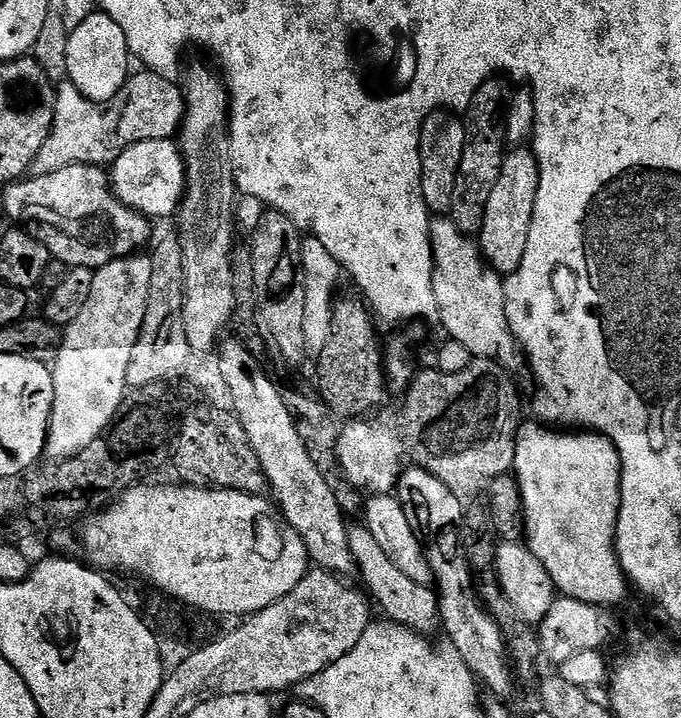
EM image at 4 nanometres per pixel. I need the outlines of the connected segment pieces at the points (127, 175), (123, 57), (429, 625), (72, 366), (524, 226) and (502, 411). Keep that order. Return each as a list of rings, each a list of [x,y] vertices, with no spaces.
[[[175,139],[147,140],[131,144],[110,168],[110,179],[119,201],[136,208],[137,213],[148,218],[172,216],[184,200],[184,187],[188,172],[184,169],[186,157]]]
[[[103,10],[93,11],[91,15],[75,25],[70,36],[70,65],[72,64],[70,80],[84,96],[89,96],[91,100],[97,102],[115,101],[125,91],[130,79],[128,67],[131,66],[132,60],[134,61],[134,53],[128,47],[128,39],[122,26],[118,26],[118,22],[107,16]]]
[[[366,526],[349,527],[348,537],[352,553],[356,555],[359,572],[364,574],[364,580],[368,583],[367,591],[375,600],[375,603],[384,607],[384,612],[389,621],[405,624],[413,632],[432,634],[432,631],[441,627],[440,601],[437,593],[429,585],[422,582],[414,582],[414,578],[406,578],[402,570],[398,568],[392,559],[386,554],[378,542],[378,538]]]
[[[133,254],[95,269],[94,294],[82,318],[67,325],[63,333],[60,357],[54,363],[56,410],[46,449],[53,461],[83,454],[111,429],[125,407],[124,395],[130,392],[128,372],[154,299],[152,279],[157,265],[151,255],[144,255],[148,254]]]
[[[519,147],[507,153],[500,180],[486,197],[484,219],[479,225],[478,243],[485,260],[501,274],[517,272],[526,258],[526,242],[530,242],[530,226],[538,218],[540,203],[541,162],[535,151]]]
[[[487,358],[473,359],[466,370],[461,372],[424,372],[415,377],[411,386],[407,389],[408,397],[404,400],[404,405],[397,412],[381,411],[379,414],[369,415],[367,418],[356,418],[351,421],[352,424],[343,429],[340,433],[340,444],[336,447],[336,459],[342,466],[345,478],[356,488],[363,490],[368,494],[392,494],[397,491],[401,476],[404,475],[405,468],[413,466],[424,468],[427,472],[434,474],[455,496],[469,498],[487,493],[489,486],[494,482],[494,478],[509,475],[513,471],[516,462],[516,441],[520,439],[520,392],[516,389],[516,380],[507,372],[505,365],[499,360],[489,360]]]

